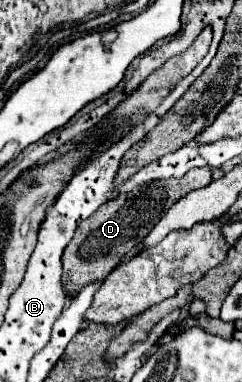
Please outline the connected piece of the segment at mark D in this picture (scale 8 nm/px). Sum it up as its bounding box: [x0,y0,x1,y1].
[62,166,212,296]

